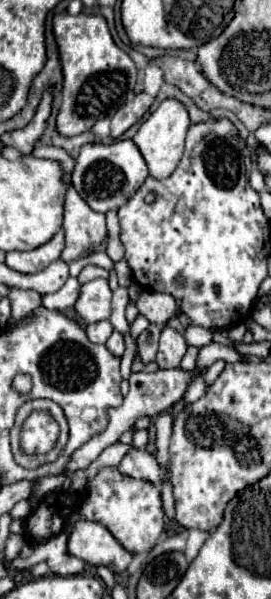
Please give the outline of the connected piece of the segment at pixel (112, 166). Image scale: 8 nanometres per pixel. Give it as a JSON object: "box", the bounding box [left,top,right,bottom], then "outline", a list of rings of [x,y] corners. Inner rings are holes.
{"box":[73,139,147,213],"outline":[[[117,139],[109,145],[105,143],[87,143],[81,147],[73,169],[73,185],[77,193],[87,201],[87,205],[97,213],[107,213],[119,209],[127,203],[131,193],[135,193],[147,179],[147,165],[135,147],[133,139]]]}

